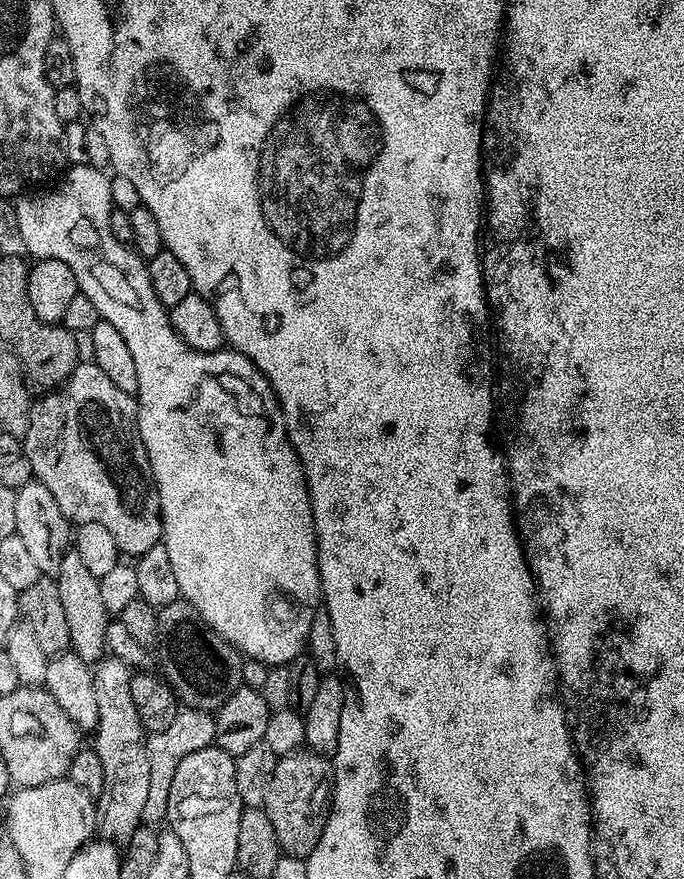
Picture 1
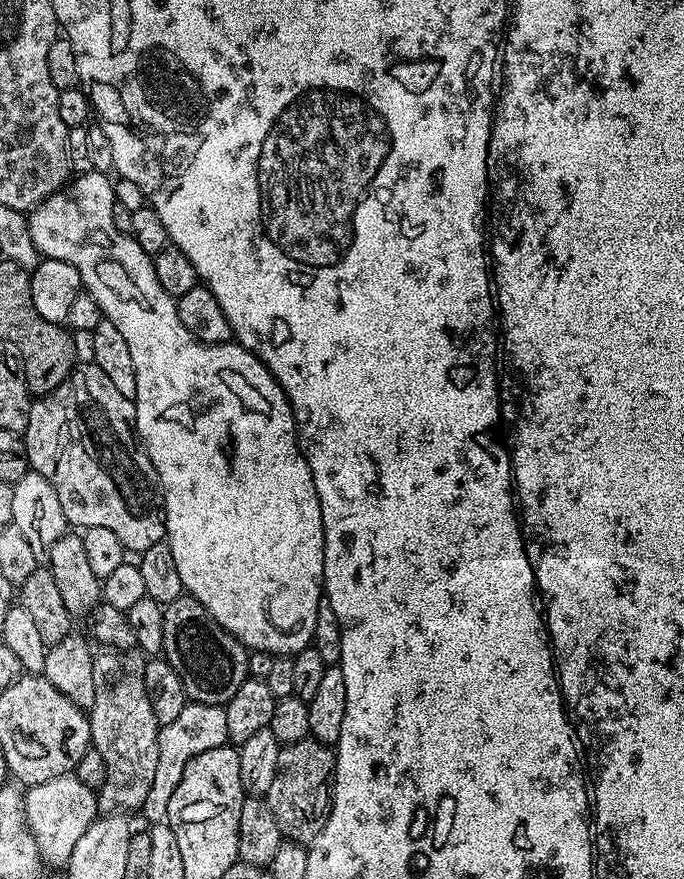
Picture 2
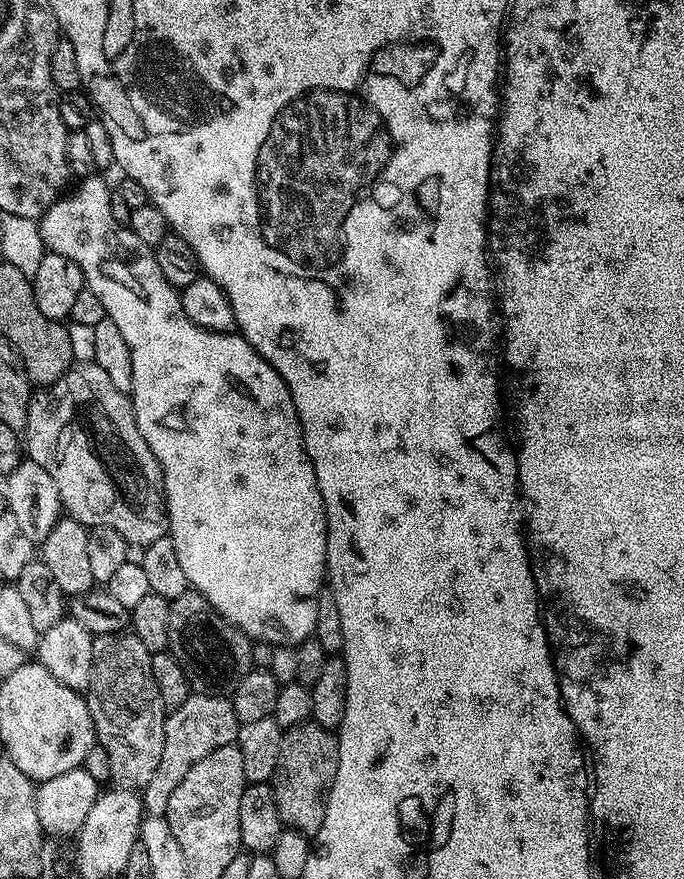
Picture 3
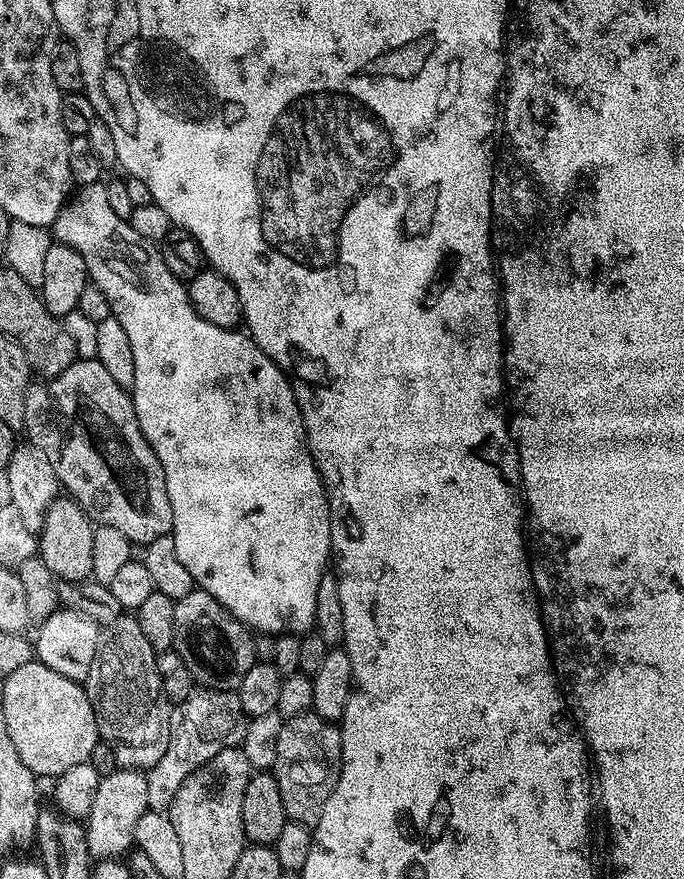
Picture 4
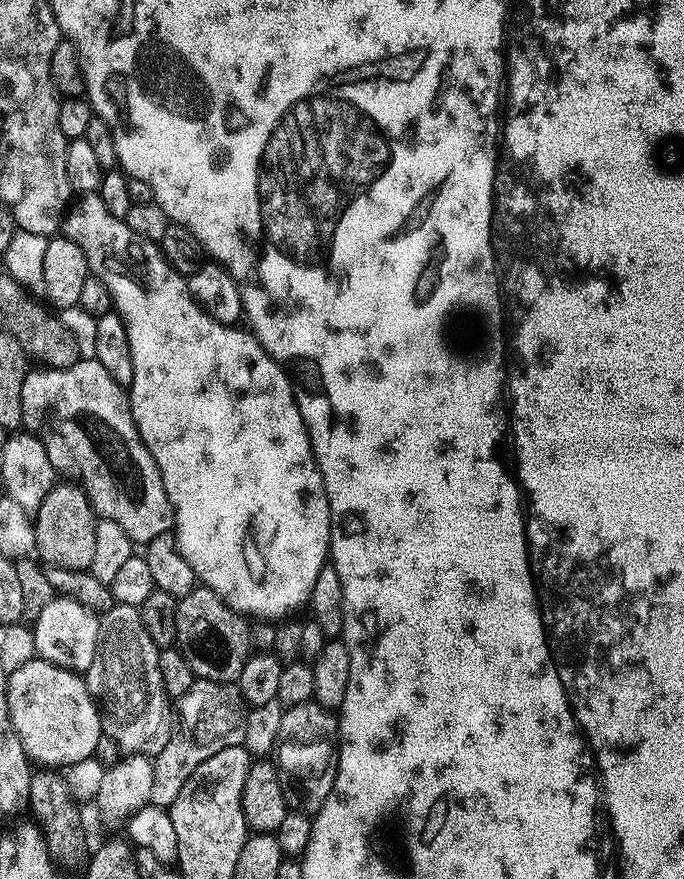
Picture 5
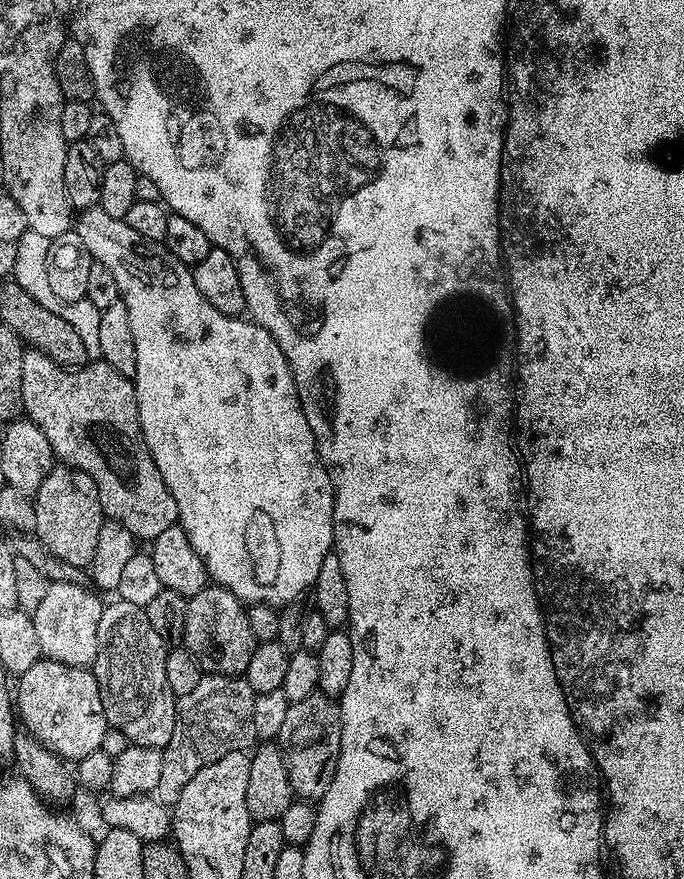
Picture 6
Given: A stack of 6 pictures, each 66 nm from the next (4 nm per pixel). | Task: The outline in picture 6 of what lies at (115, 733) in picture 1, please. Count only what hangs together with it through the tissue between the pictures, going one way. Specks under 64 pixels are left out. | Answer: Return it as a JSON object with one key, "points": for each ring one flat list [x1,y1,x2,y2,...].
{"points":[[119,598,113,599,113,604,109,603,105,607,102,618,98,622,98,654,96,655,96,661,90,666,93,674,96,675,96,681,98,682,98,690,100,691,100,697,102,698,102,710,104,711,104,717,108,723,108,727,114,730,120,730,123,734,126,734,129,745,141,744,144,748,165,748,170,742,170,738,174,734,174,726,176,725,176,706,178,698,170,690,170,682,166,682,166,658,168,657,168,648,166,647,166,641,154,631,154,626,150,626,150,618,146,618,143,608,134,606,134,602,126,602]]}

